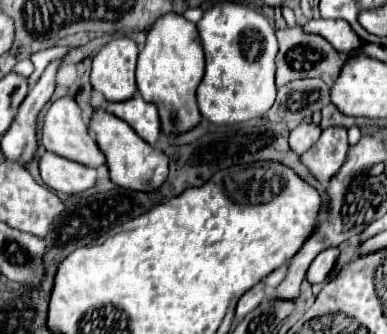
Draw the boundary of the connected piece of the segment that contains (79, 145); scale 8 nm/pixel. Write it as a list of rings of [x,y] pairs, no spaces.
[[[62,97],[62,99],[56,99],[48,113],[44,115],[44,125],[42,125],[42,145],[46,147],[46,151],[52,151],[60,157],[66,157],[70,161],[76,161],[76,163],[82,163],[86,167],[100,167],[106,163],[106,157],[104,153],[100,151],[98,143],[94,141],[94,137],[90,135],[88,131],[88,125],[84,123],[82,119],[82,113],[80,113],[80,107],[76,105],[74,99],[70,97]]]

